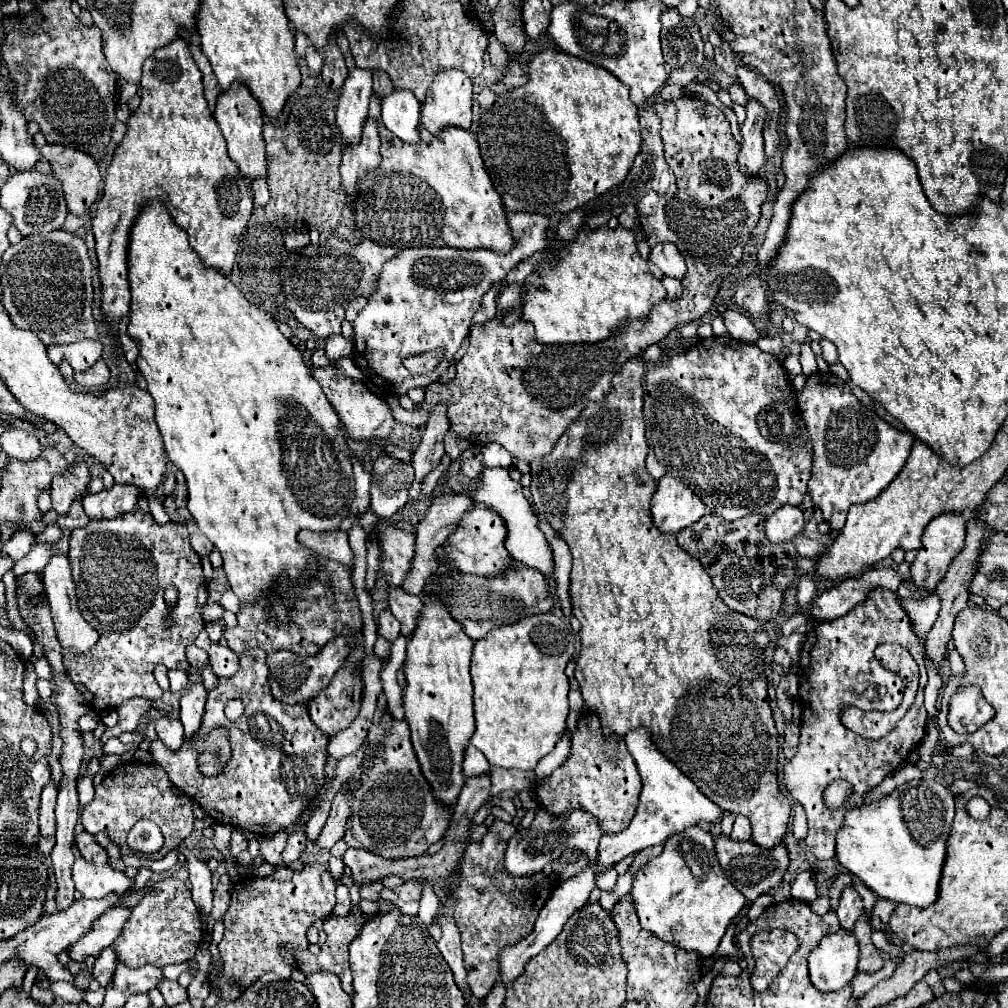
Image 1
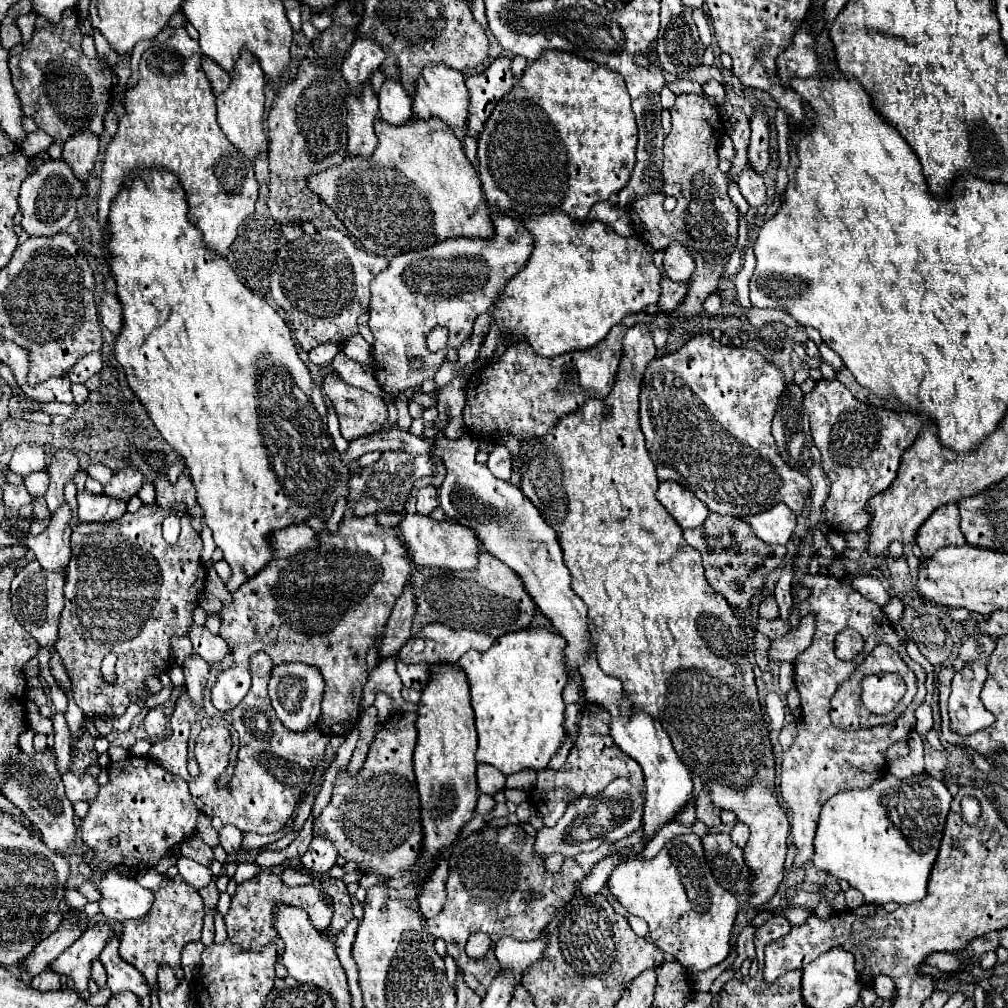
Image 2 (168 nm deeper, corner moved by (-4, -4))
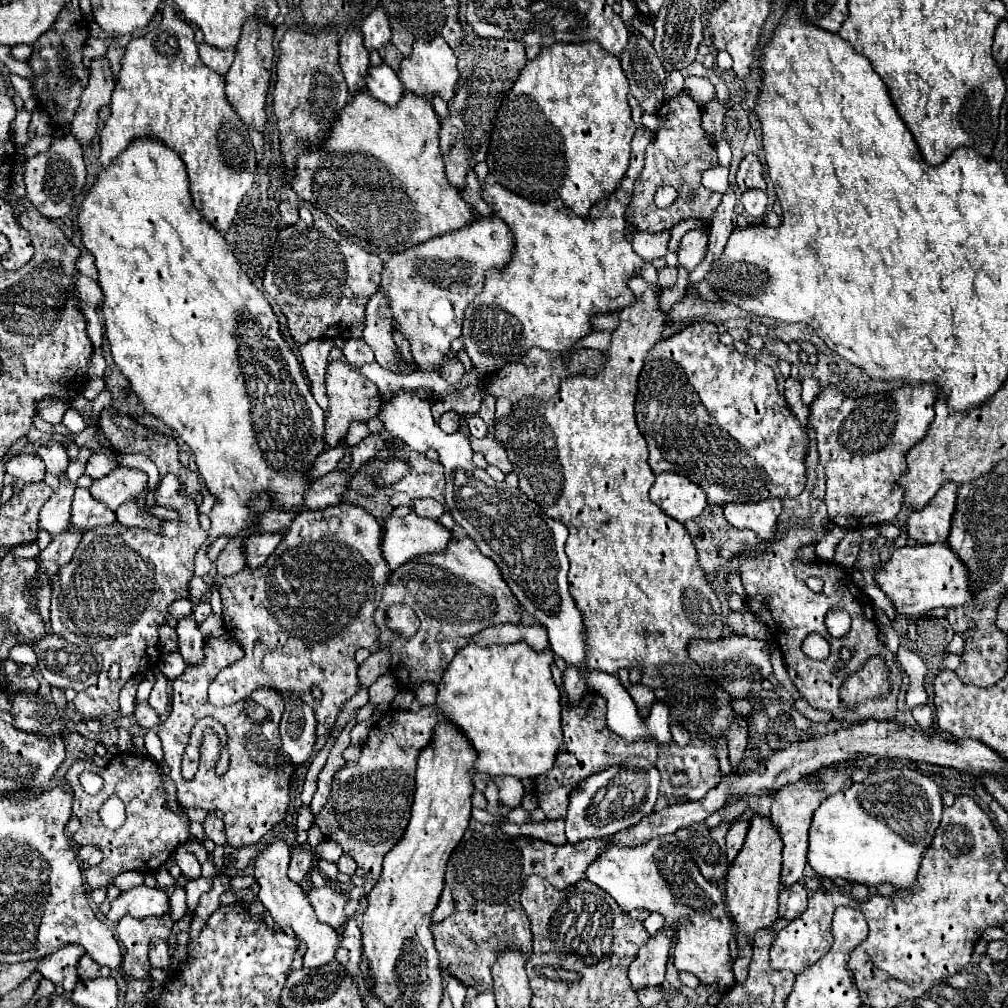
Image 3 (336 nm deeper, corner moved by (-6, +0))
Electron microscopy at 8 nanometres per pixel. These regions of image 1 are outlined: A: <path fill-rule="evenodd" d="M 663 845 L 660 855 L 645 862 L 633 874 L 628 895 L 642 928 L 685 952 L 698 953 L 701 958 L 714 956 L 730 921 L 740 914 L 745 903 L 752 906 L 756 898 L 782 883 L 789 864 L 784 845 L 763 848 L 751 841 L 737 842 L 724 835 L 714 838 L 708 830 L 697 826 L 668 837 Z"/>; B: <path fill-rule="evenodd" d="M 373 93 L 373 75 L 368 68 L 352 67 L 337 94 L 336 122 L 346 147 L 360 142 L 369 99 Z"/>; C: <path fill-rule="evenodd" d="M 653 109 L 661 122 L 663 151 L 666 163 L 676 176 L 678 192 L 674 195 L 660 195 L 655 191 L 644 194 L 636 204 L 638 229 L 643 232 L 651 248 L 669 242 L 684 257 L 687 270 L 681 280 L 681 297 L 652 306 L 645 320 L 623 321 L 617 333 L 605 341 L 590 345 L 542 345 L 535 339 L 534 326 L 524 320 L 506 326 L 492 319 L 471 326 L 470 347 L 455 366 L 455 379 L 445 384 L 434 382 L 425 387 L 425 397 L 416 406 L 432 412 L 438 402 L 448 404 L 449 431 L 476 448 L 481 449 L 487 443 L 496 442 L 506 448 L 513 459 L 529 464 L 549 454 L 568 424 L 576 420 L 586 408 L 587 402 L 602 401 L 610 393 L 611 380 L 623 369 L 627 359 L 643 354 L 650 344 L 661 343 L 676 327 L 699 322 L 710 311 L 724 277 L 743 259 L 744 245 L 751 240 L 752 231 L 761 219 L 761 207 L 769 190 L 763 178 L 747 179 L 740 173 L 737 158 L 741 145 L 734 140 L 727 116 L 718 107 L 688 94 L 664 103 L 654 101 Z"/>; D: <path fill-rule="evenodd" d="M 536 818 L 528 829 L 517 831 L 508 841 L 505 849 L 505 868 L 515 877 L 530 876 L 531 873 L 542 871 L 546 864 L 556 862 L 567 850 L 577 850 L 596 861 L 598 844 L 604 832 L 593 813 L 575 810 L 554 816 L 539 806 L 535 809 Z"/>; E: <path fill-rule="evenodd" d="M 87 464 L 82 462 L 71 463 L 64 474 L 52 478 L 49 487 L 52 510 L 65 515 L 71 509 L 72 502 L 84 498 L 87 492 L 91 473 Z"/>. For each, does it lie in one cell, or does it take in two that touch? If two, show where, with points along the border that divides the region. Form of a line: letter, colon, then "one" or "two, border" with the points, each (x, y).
A: two, border (714, 838), (715, 857), (719, 866), (723, 874), (743, 896), (745, 902)
B: one
C: one
D: one
E: one

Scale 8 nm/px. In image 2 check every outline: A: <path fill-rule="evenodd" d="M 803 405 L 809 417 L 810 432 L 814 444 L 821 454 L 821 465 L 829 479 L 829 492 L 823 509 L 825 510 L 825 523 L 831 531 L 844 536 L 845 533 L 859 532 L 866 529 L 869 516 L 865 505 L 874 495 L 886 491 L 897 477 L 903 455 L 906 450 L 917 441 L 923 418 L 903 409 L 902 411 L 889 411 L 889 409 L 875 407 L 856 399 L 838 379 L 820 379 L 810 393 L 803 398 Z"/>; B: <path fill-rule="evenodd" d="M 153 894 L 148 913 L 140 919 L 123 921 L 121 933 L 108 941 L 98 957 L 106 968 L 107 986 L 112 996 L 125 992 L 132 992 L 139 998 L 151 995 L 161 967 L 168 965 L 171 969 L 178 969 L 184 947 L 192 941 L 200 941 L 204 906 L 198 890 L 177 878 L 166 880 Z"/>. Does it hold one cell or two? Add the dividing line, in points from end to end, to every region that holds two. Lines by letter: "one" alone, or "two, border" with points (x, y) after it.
A: one
B: two, border (118, 937), (118, 953), (143, 975), (150, 988)

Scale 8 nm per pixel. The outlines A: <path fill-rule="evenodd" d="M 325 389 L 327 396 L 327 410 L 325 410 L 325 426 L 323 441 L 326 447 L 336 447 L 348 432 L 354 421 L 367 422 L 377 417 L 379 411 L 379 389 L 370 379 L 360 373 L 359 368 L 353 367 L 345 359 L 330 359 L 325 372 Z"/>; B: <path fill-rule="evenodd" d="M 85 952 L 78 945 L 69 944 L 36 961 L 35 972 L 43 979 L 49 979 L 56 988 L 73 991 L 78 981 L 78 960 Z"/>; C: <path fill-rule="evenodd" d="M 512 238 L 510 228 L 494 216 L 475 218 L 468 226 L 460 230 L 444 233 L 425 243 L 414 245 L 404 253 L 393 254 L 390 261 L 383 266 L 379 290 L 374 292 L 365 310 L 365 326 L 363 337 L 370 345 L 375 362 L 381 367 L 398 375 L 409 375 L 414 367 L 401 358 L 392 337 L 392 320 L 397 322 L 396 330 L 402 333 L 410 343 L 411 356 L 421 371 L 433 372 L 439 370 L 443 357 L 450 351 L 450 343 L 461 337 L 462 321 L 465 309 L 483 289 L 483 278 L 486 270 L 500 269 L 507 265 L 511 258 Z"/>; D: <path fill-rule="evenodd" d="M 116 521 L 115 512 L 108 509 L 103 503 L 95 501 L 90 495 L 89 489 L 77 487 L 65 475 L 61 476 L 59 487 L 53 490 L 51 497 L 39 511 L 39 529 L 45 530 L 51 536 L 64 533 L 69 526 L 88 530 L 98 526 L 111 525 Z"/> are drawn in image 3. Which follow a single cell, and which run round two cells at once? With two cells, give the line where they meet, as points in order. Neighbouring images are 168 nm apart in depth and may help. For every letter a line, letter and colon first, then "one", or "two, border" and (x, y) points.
A: one
B: one
C: two, border (378, 291), (386, 296), (393, 318)
D: two, border (77, 487), (74, 490), (71, 502), (70, 525)

